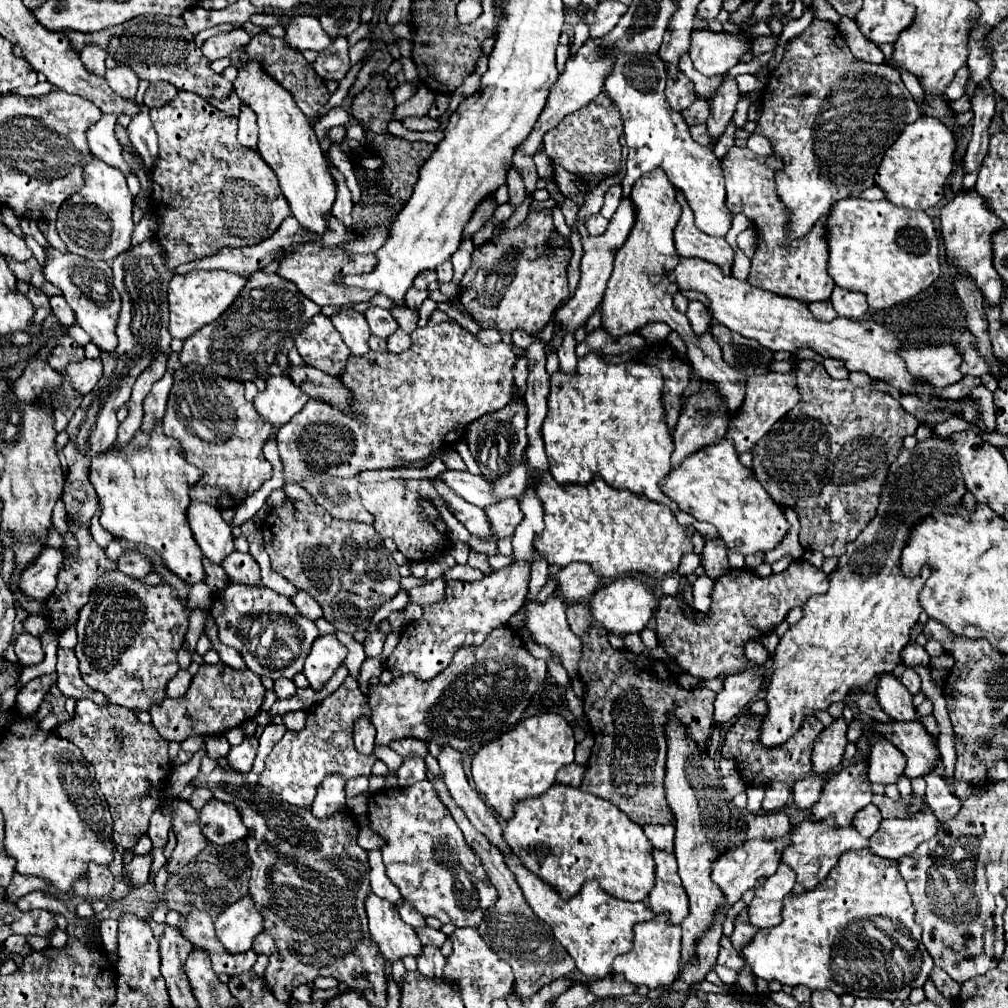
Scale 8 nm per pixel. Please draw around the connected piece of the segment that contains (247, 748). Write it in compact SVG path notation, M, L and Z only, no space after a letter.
M246 737L238 747L232 747L228 753L228 761L234 769L238 769L240 773L248 773L254 757L258 751L258 739L256 737Z

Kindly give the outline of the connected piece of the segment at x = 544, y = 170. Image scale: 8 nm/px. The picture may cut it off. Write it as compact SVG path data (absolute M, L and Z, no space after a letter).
M545 152L536 153L533 156L534 162L537 167L538 176L542 179L543 177L549 177L553 173L553 163L545 154Z

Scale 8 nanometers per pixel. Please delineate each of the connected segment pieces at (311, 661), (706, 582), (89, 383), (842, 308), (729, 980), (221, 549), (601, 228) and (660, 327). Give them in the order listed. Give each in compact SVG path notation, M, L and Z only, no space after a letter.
M320 635L314 641L310 655L306 657L306 663L304 663L304 675L310 681L310 687L322 689L322 685L342 665L342 661L346 659L346 653L348 649L336 639L336 635Z
M698 577L698 581L692 587L694 593L694 609L704 611L710 605L710 591L712 591L714 581L710 577Z
M98 357L98 359L84 359L80 363L70 363L66 367L66 373L76 391L88 393L94 389L94 385L102 377L102 361Z
M836 287L832 291L830 301L832 301L836 313L840 317L846 317L846 319L862 319L864 313L868 311L866 297L862 293L856 293L856 291L846 291L846 289Z
M716 964L713 970L717 973L719 978L726 984L735 985L738 974L736 971L731 970L725 966Z
M192 501L188 519L194 539L204 551L204 557L216 565L222 565L222 561L234 551L234 535L230 523L222 519L216 507L200 501Z
M592 215L586 219L586 229L590 235L602 235L608 227L608 219L604 219L602 215Z
M652 323L652 325L646 325L644 329L638 329L638 333L646 339L646 343L648 341L664 341L670 331L672 329L668 325L664 325L664 323Z

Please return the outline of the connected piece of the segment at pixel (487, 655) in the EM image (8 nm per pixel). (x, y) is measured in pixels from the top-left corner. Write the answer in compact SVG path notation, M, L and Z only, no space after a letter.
M504 625L492 631L492 637L476 649L464 647L456 651L452 663L436 675L432 681L416 681L412 677L394 679L390 685L370 685L370 721L376 729L376 745L390 745L392 741L414 737L428 743L438 743L440 747L452 747L456 751L466 751L470 747L480 747L500 733L508 731L522 719L526 705L530 703L536 689L546 681L546 663L532 657L518 631Z

